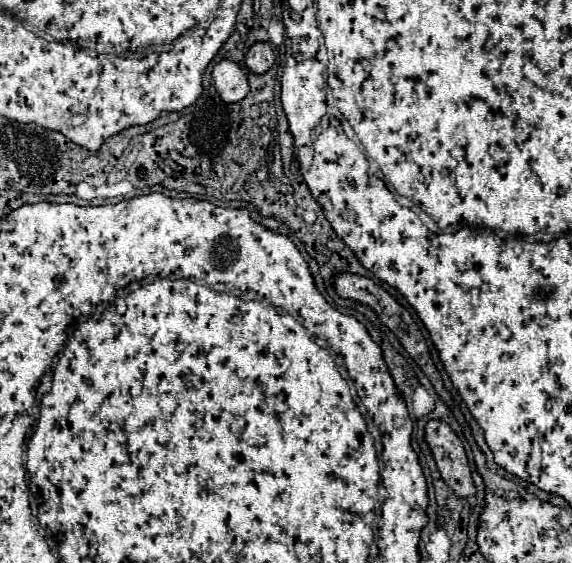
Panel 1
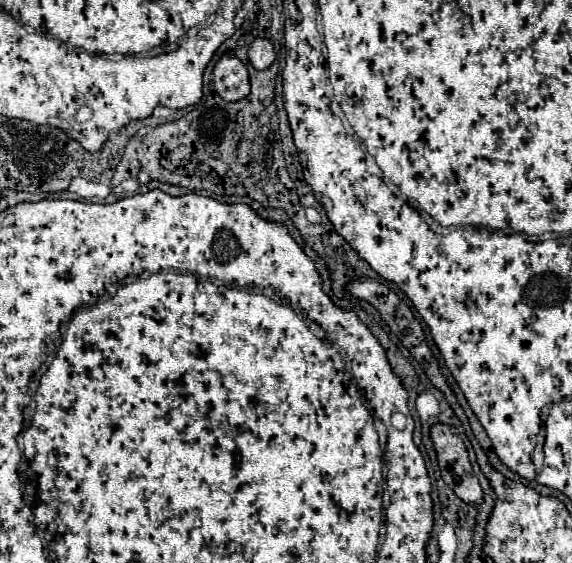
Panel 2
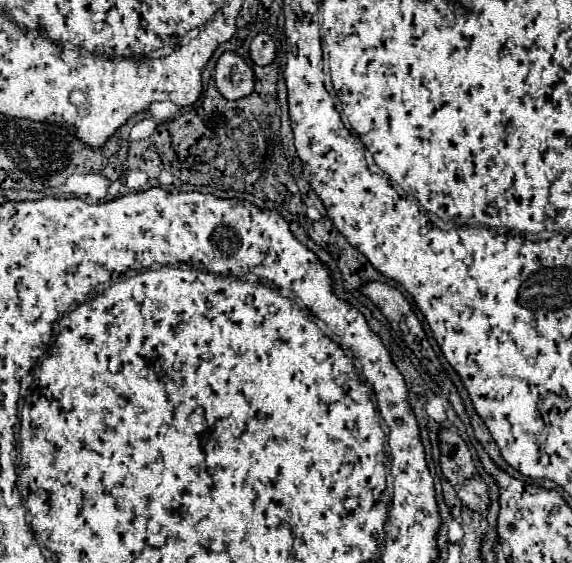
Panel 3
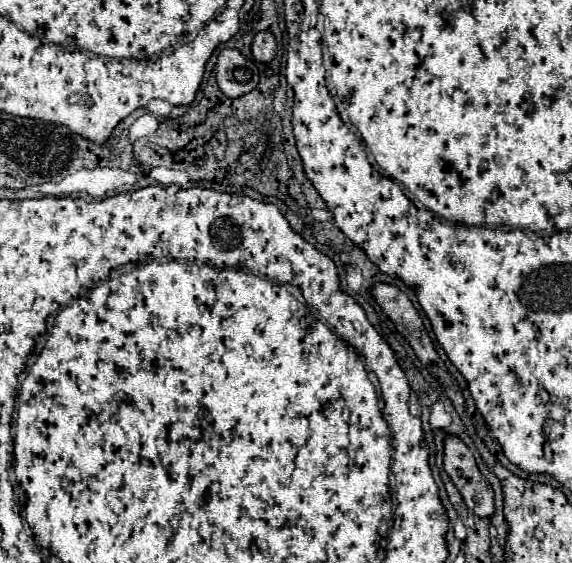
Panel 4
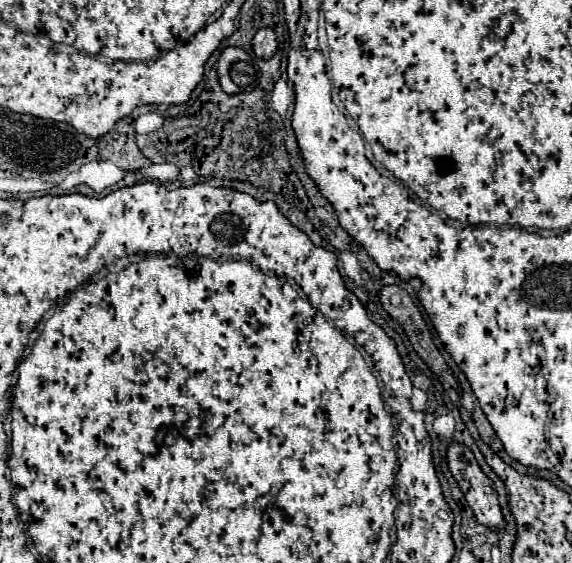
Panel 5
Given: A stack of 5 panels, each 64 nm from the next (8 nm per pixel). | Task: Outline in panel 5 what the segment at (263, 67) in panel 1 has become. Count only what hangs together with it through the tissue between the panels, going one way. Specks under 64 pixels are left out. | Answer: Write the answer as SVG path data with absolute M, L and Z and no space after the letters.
M260 28L252 40L252 48L254 48L254 54L258 58L272 58L272 54L276 52L278 48L278 42L276 42L276 34L272 28Z

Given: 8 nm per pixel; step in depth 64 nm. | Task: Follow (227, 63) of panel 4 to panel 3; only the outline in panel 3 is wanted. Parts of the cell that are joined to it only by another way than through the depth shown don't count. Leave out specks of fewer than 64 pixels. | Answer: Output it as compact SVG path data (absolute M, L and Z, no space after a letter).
M224 52L214 68L216 88L228 100L238 100L254 90L254 70L236 54Z

